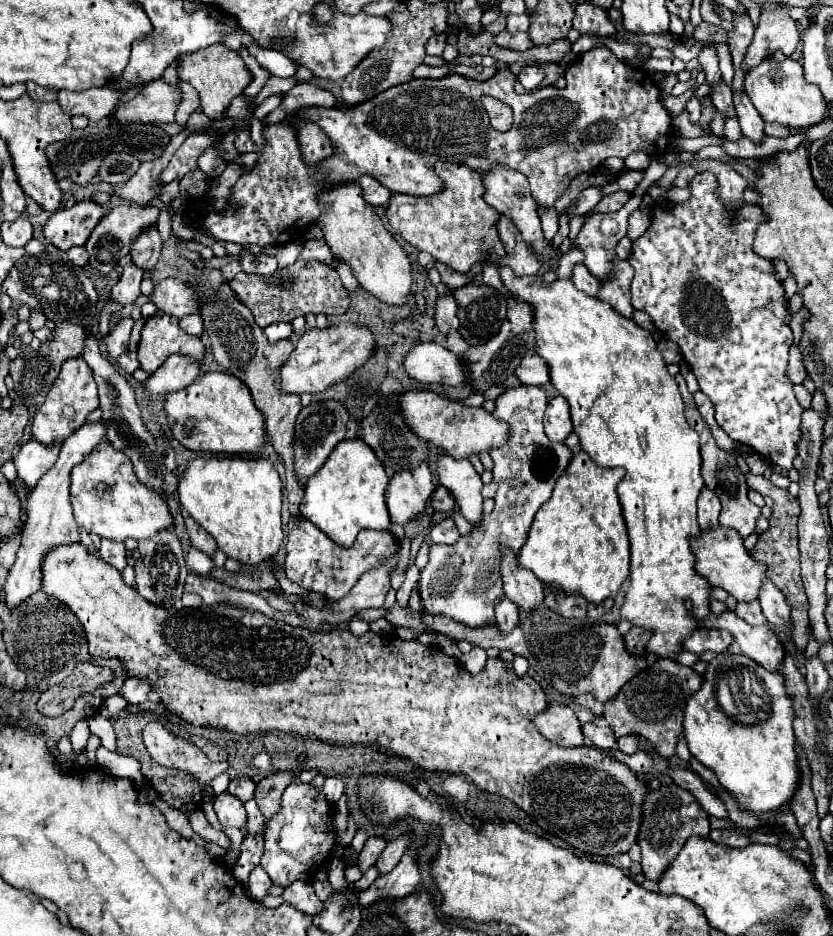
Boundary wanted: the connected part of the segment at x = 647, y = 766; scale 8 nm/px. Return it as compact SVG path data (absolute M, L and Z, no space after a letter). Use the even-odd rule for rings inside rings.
M613 748L611 754L613 754L617 760L631 768L633 772L637 772L637 774L641 774L641 772L647 774L647 772L651 770L651 766L653 766L651 754L649 754L649 752L643 752L643 750L639 750L639 752L636 752L631 756L626 756L625 754L621 754L621 752L617 752L617 750Z

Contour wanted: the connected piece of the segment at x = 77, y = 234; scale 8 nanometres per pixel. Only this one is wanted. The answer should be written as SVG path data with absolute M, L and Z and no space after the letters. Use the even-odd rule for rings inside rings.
M93 200L77 202L69 210L51 214L51 218L43 228L43 234L59 250L69 250L71 246L83 246L85 240L89 238L89 232L93 230L93 226L97 226L97 220L103 214L105 210Z

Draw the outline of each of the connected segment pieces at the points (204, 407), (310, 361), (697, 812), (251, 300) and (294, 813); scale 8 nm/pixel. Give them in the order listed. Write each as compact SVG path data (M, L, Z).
M205 372L187 388L171 392L169 396L165 396L165 412L173 436L189 450L243 454L257 452L265 444L265 418L259 412L259 408L255 408L249 388L229 372Z
M337 324L327 328L311 328L301 334L287 364L281 368L281 386L285 392L323 392L329 384L347 380L375 352L375 334L361 324Z
M671 784L671 786L661 786L659 790L651 790L643 804L643 824L637 838L637 844L641 846L641 854L643 854L641 866L645 878L651 882L659 882L689 836L695 834L707 838L711 830L707 818L709 818L707 812L693 798L693 794L683 790L681 786Z
M297 260L295 264L287 268L277 268L273 276L257 276L257 274L239 272L229 284L247 308L253 310L257 306L255 314L257 314L257 324L261 328L279 320L291 322L295 316L303 316L309 312L343 314L349 306L349 294L337 276L337 270L317 260L311 260L311 262Z
M293 778L293 782L283 792L281 810L267 822L263 838L265 854L261 858L261 866L265 868L273 884L287 888L297 880L309 880L311 874L325 864L335 844L333 806L309 784L303 784L299 778Z

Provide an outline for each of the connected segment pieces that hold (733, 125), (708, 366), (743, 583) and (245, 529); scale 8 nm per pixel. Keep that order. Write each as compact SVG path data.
M727 118L727 120L725 120L725 138L731 140L731 142L737 142L737 140L743 138L743 132L741 132L741 128L739 128L737 118Z
M703 172L703 174L697 174L693 178L693 182L689 184L691 188L691 200L685 202L685 204L679 204L679 206L673 206L673 212L665 212L665 216L657 216L657 220L651 222L651 226L647 228L647 232L637 238L633 242L633 252L629 256L629 264L633 264L633 270L635 270L635 278L631 282L631 304L633 308L637 310L645 310L655 326L663 332L665 338L673 340L683 358L687 360L687 364L691 366L693 374L697 376L697 382L699 382L699 390L713 402L715 406L715 420L719 422L719 426L737 442L737 444L745 444L745 446L751 446L757 454L761 454L765 460L769 462L775 462L779 464L783 470L791 470L793 466L793 460L799 456L799 440L801 440L801 404L797 402L795 398L795 392L793 392L793 382L789 380L787 376L787 360L789 360L789 348L793 344L793 332L791 332L791 312L789 312L789 300L785 298L785 288L783 288L783 282L777 280L775 276L775 268L773 268L773 262L763 258L763 256L757 256L753 252L753 240L755 240L755 232L759 226L767 224L769 222L769 216L765 214L765 210L759 206L759 204L739 204L735 210L729 210L723 200L717 196L717 178L715 174L711 172Z
M719 526L713 532L703 532L699 538L693 540L693 552L697 556L695 568L707 582L715 588L723 588L729 592L737 602L753 602L759 598L759 592L763 588L763 582L767 580L765 564L755 560L747 548L743 546L743 538L737 536L737 532Z
M195 458L183 472L177 492L183 510L187 510L187 514L217 540L217 548L227 558L247 566L257 566L265 560L271 560L279 552L285 538L281 522L281 478L269 460Z

